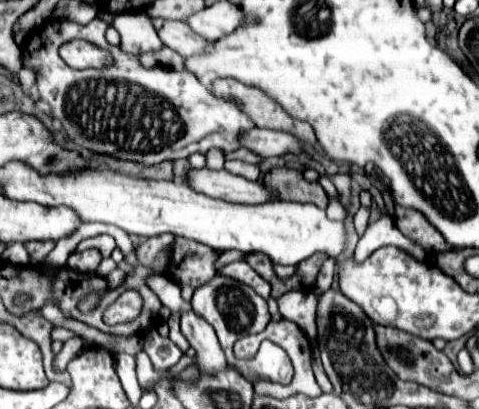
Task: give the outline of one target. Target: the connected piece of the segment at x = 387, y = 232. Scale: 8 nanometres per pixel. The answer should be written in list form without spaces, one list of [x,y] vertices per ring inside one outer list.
[[[382,216],[378,218],[376,222],[370,222],[366,226],[366,232],[360,236],[358,244],[356,244],[356,250],[354,250],[354,258],[356,260],[364,260],[368,258],[374,250],[382,248],[382,246],[396,246],[396,248],[402,248],[406,250],[408,254],[416,256],[418,260],[424,260],[426,258],[426,250],[422,246],[418,246],[416,242],[408,240],[394,224],[394,220],[390,216]]]

